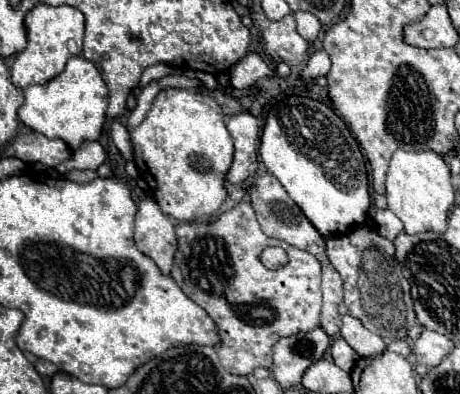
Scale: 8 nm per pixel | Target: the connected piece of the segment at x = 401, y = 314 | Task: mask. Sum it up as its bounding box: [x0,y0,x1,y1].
[326,223,416,341]

